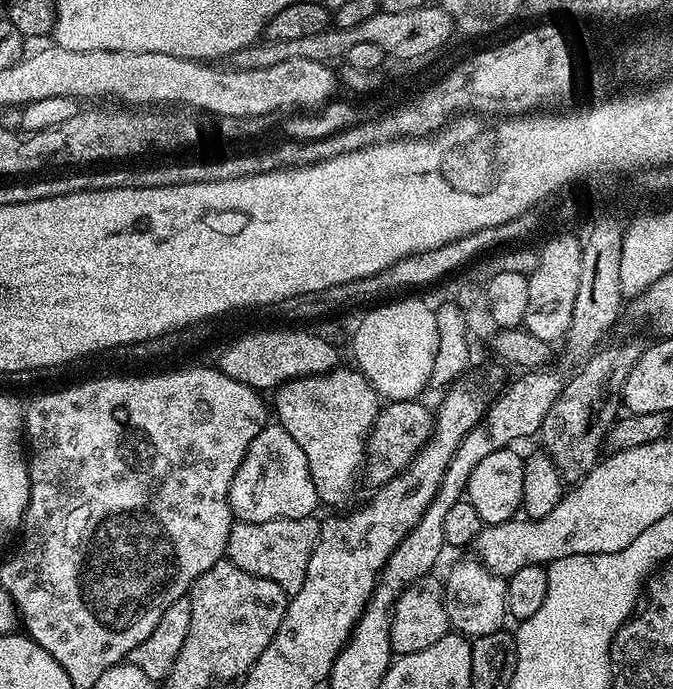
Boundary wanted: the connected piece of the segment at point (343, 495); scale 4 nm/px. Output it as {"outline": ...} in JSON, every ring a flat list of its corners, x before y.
{"outline":[[337,366,320,376,287,380,274,392,275,419,284,427,286,434,302,446,319,503,333,504,336,510,347,509,353,503,356,475,359,472,361,475,366,464,368,435,376,425,376,415,382,407,381,397,376,395,372,383,355,367,344,367]]}

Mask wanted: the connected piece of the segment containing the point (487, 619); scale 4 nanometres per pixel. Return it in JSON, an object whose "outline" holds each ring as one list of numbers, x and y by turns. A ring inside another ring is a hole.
{"outline":[[479,559,460,560,448,572,446,579,446,603,448,606,448,623,461,636,475,638,482,634,494,634,505,627,504,620,509,619,508,603,506,602,506,590,508,581,505,577,494,573]]}

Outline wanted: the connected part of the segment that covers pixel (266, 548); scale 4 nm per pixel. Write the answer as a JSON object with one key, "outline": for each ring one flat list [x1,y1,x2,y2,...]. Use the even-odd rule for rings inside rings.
{"outline":[[311,515,297,520,282,518,270,522,233,523,228,539,227,559,231,560,235,568,270,582,278,582,278,586,282,586,286,593,302,590,302,582,306,582,306,568,316,541,320,539,321,521,316,519,315,515]]}

